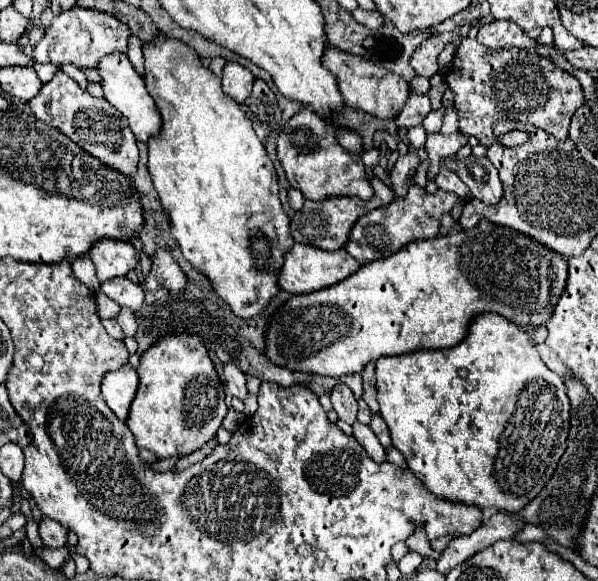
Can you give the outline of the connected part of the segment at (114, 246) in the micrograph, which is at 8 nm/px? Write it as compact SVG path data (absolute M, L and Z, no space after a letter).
M100 239L92 245L88 255L96 265L100 281L116 275L126 275L130 269L136 267L136 253L130 241Z

